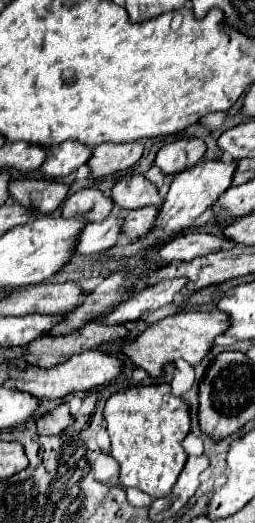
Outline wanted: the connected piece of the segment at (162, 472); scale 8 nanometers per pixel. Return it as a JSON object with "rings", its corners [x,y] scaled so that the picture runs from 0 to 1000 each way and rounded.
{"rings":[[[608,734],[608,738],[537,738],[506,742],[490,750],[459,750],[420,761],[412,772],[412,803],[420,803],[420,826],[435,837],[435,872],[475,891],[475,925],[545,933],[576,941],[592,952],[647,952],[655,941],[686,929],[725,883],[733,868],[718,860],[718,841],[741,830],[741,776],[678,757],[663,734]]]}

